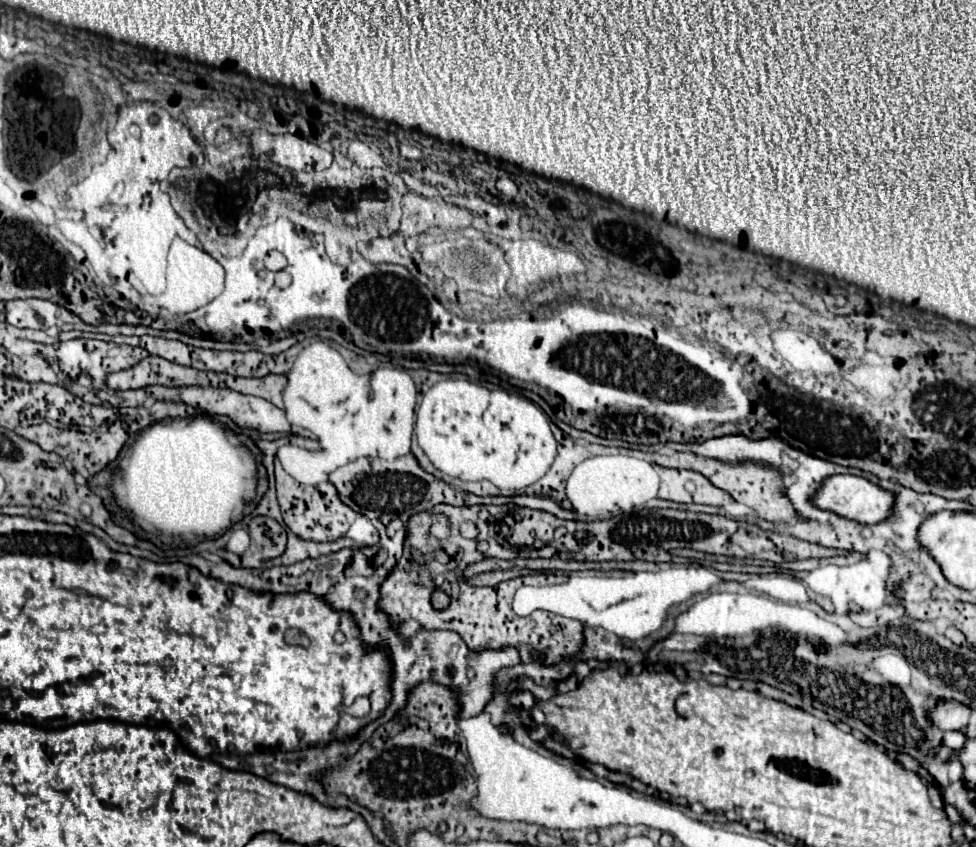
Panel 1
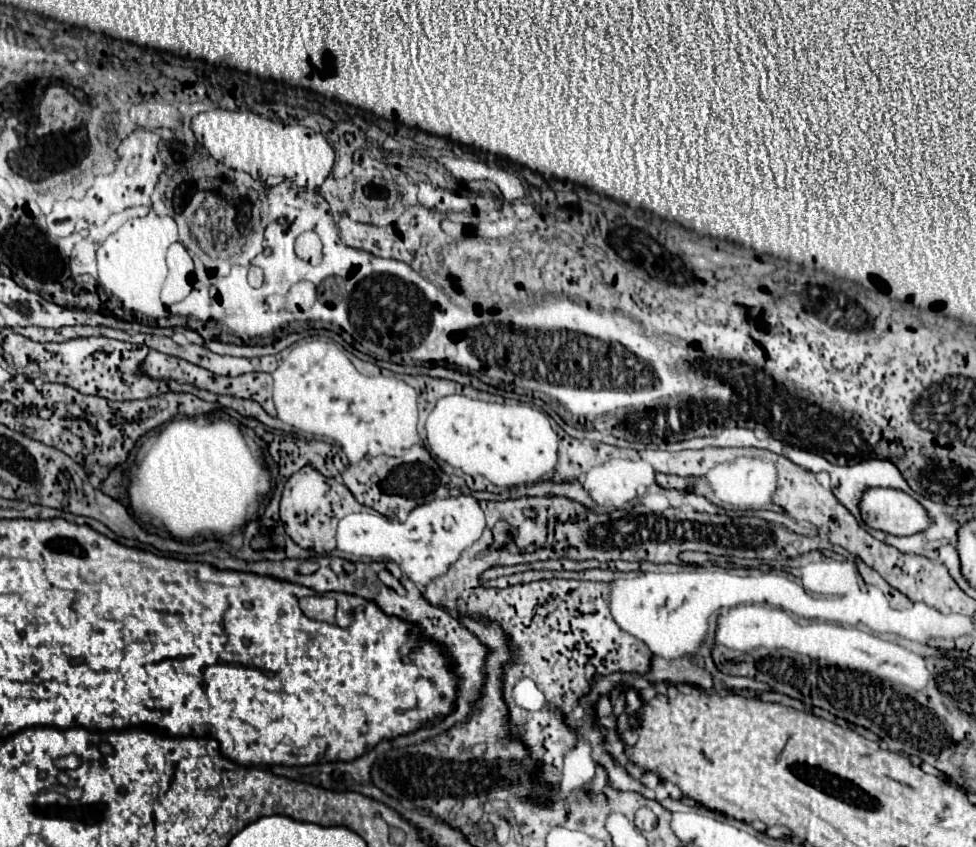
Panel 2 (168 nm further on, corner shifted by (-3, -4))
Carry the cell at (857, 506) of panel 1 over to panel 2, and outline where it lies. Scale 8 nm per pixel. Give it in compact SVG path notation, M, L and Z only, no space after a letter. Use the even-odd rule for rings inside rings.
M871 488L863 494L861 516L867 526L895 536L913 536L931 526L927 510L909 494L893 488Z

